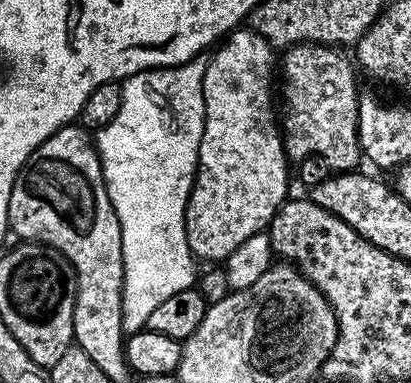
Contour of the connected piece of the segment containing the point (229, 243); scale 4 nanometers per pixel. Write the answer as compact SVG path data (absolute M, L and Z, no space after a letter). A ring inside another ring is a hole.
M250 29L230 32L214 51L215 56L208 58L203 82L205 129L199 146L199 170L187 202L187 240L199 261L227 260L237 245L270 224L289 195L289 160L283 149L277 107L271 104L276 52Z

